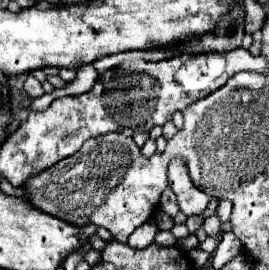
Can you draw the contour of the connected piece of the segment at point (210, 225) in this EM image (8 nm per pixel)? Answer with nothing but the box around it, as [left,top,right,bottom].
[203,212,221,236]

